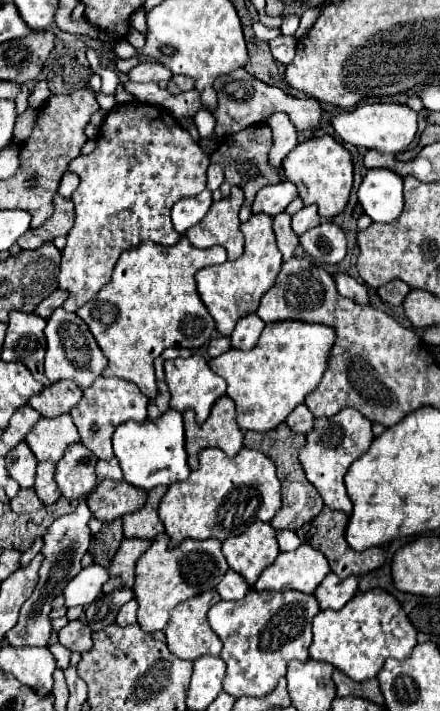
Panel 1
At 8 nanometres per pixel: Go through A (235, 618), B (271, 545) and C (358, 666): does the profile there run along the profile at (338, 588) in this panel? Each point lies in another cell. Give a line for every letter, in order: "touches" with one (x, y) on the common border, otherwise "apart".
A: touches (317, 601)
B: apart
C: touches (342, 607)

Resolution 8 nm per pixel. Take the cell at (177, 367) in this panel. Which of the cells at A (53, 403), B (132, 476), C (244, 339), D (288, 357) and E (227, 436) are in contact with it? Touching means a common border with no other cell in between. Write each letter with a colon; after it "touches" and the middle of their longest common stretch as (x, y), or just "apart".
A: apart
B: touches (175, 410)
C: apart
D: touches (218, 374)
E: touches (211, 408)

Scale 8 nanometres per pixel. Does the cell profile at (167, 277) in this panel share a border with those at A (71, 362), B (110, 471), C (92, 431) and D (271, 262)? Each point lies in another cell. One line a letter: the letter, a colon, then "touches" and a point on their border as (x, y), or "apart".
A: touches (96, 341)
B: apart
C: touches (130, 382)
D: touches (200, 295)

